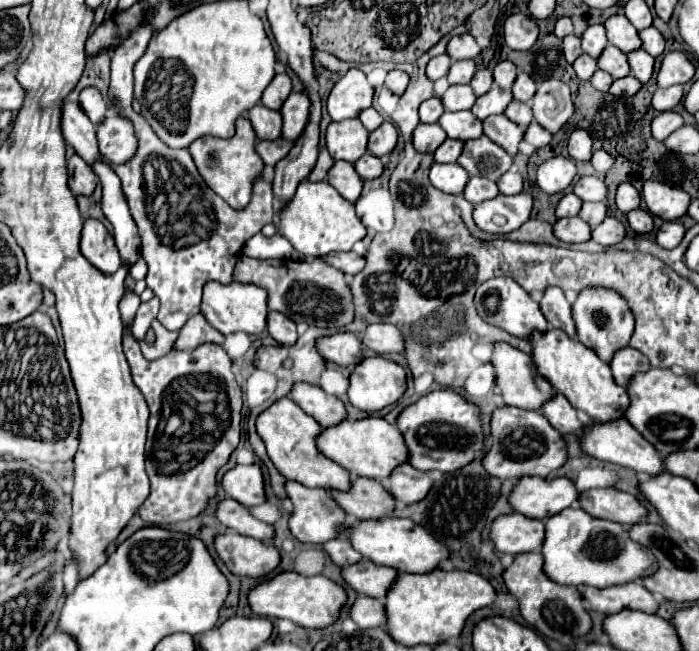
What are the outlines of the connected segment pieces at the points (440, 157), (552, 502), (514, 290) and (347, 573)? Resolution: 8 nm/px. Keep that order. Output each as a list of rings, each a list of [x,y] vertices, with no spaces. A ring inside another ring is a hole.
[[[446,138],[444,144],[434,152],[434,158],[436,158],[436,162],[440,162],[440,164],[442,164],[442,162],[456,162],[458,156],[462,154],[462,148],[464,148],[464,142]]]
[[[524,476],[512,490],[510,504],[516,512],[544,520],[570,508],[578,500],[580,492],[568,478],[530,478]]]
[[[492,278],[492,280],[484,282],[484,284],[478,288],[478,292],[476,292],[474,304],[476,304],[478,314],[480,314],[486,322],[490,322],[490,324],[494,324],[494,326],[506,330],[508,334],[512,334],[512,336],[516,336],[516,338],[530,340],[532,332],[546,332],[546,330],[548,330],[548,324],[546,324],[546,318],[544,318],[542,312],[540,312],[540,306],[538,306],[538,304],[530,298],[530,294],[528,294],[522,286],[518,286],[512,278]]]
[[[362,560],[362,562],[342,570],[344,580],[358,594],[372,596],[372,598],[384,598],[388,592],[388,586],[392,586],[392,582],[396,582],[396,574],[398,572],[394,568],[372,564],[370,560]]]

